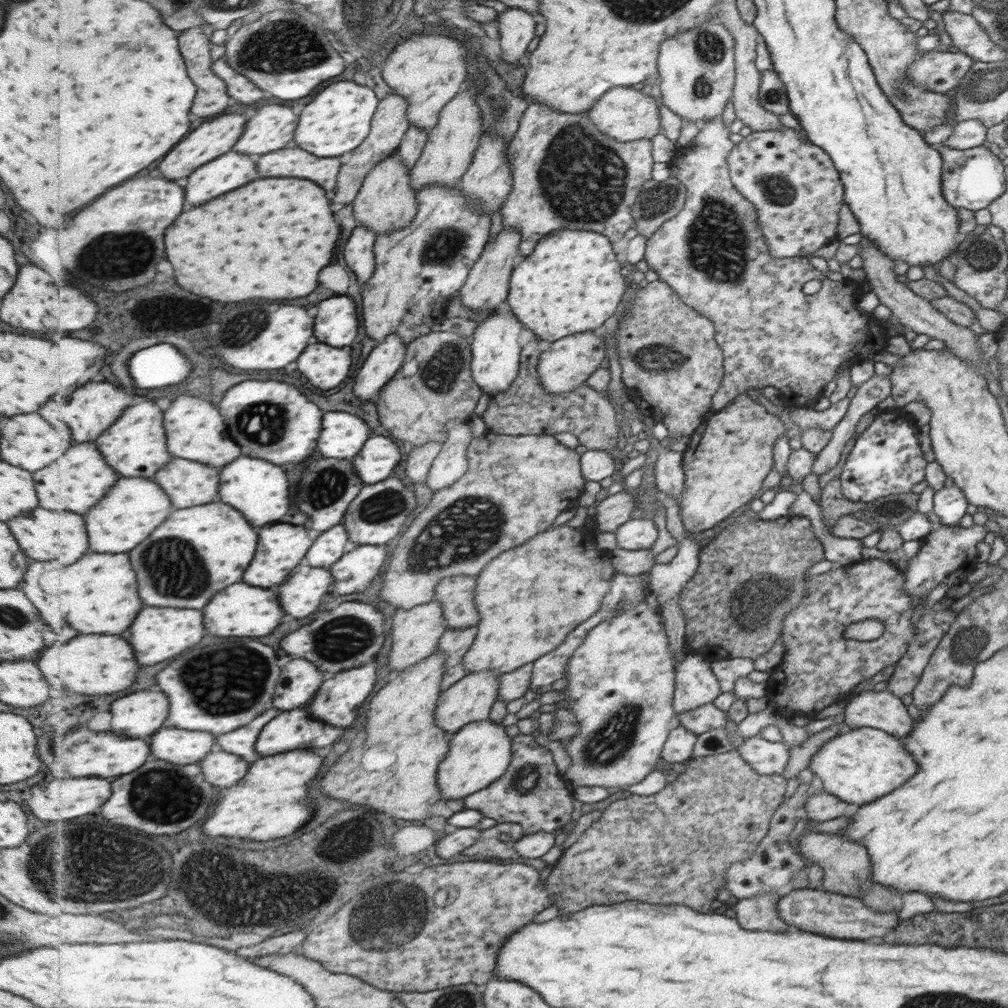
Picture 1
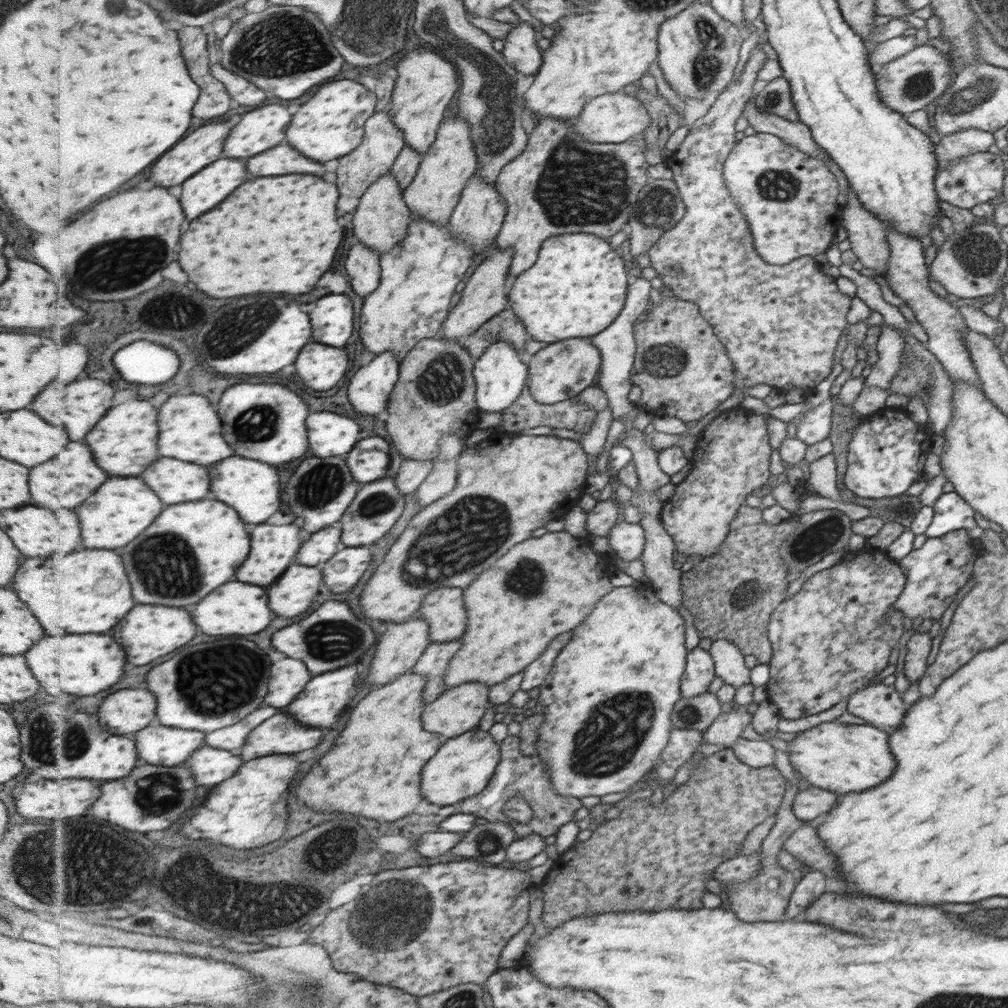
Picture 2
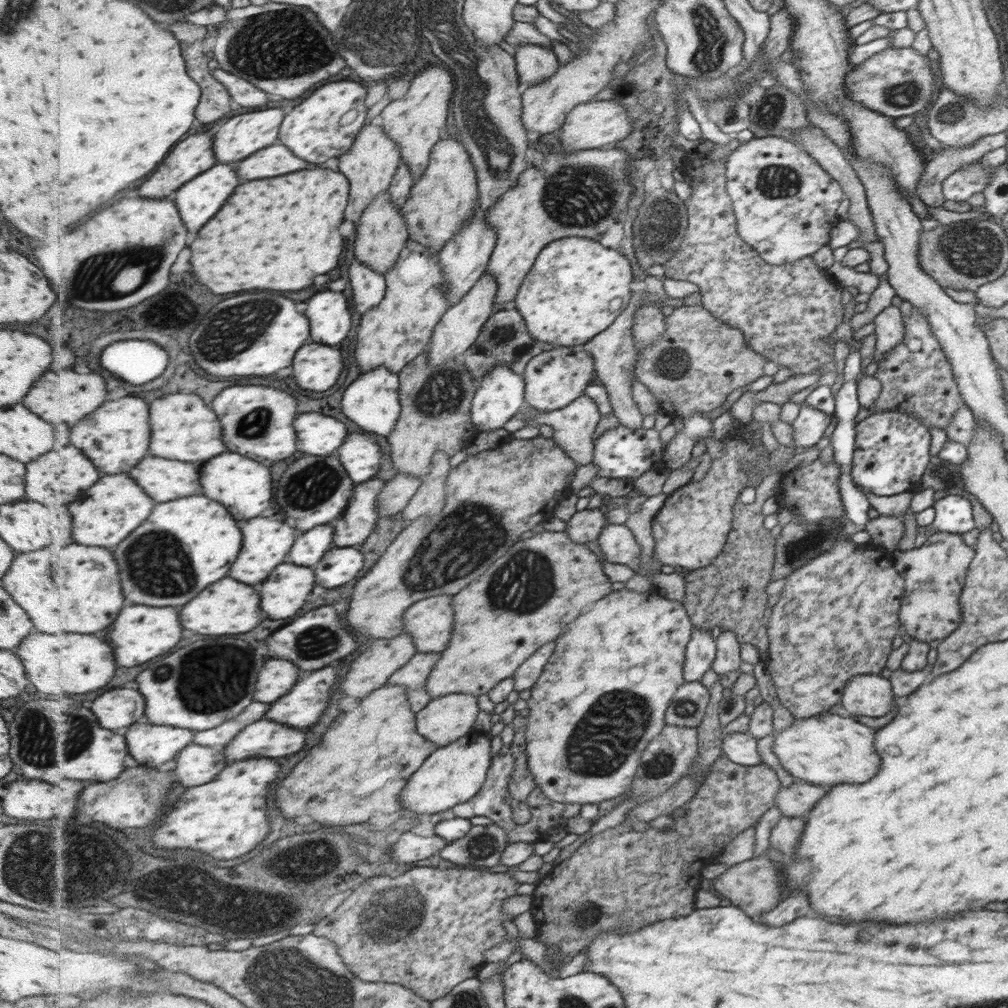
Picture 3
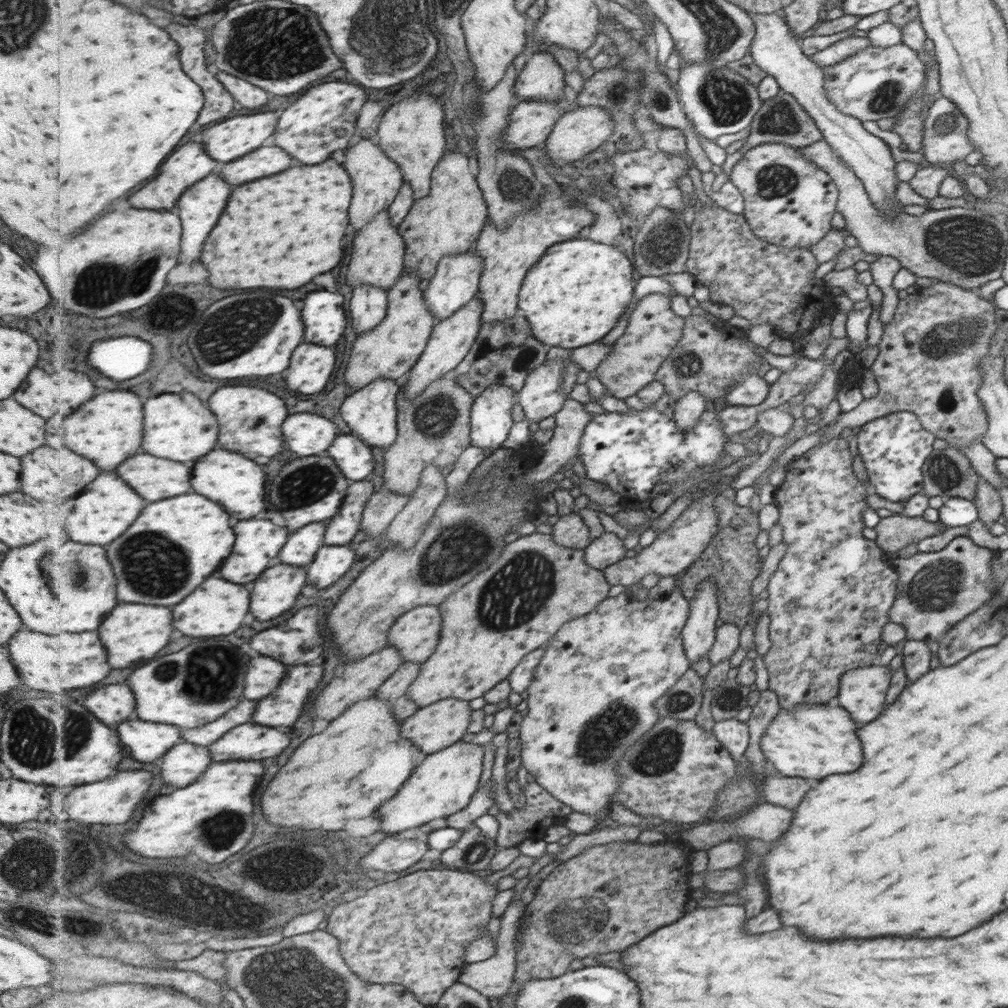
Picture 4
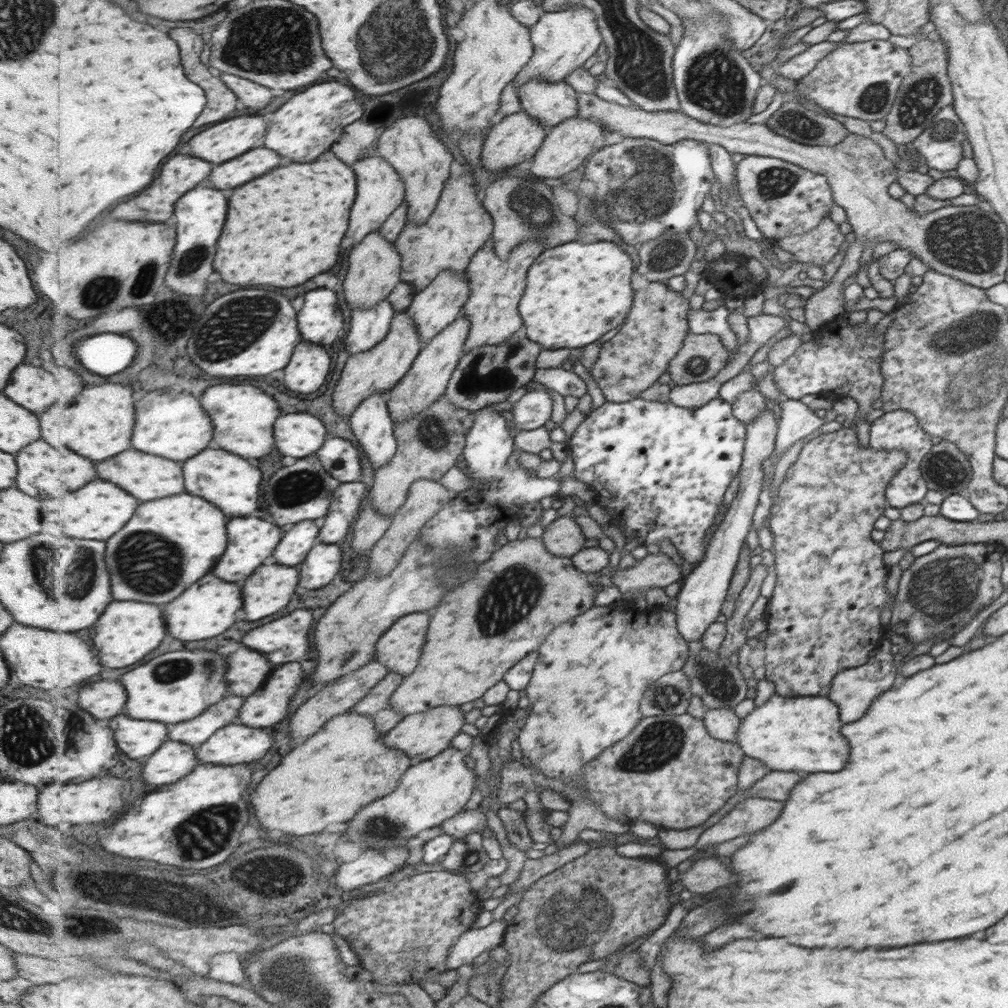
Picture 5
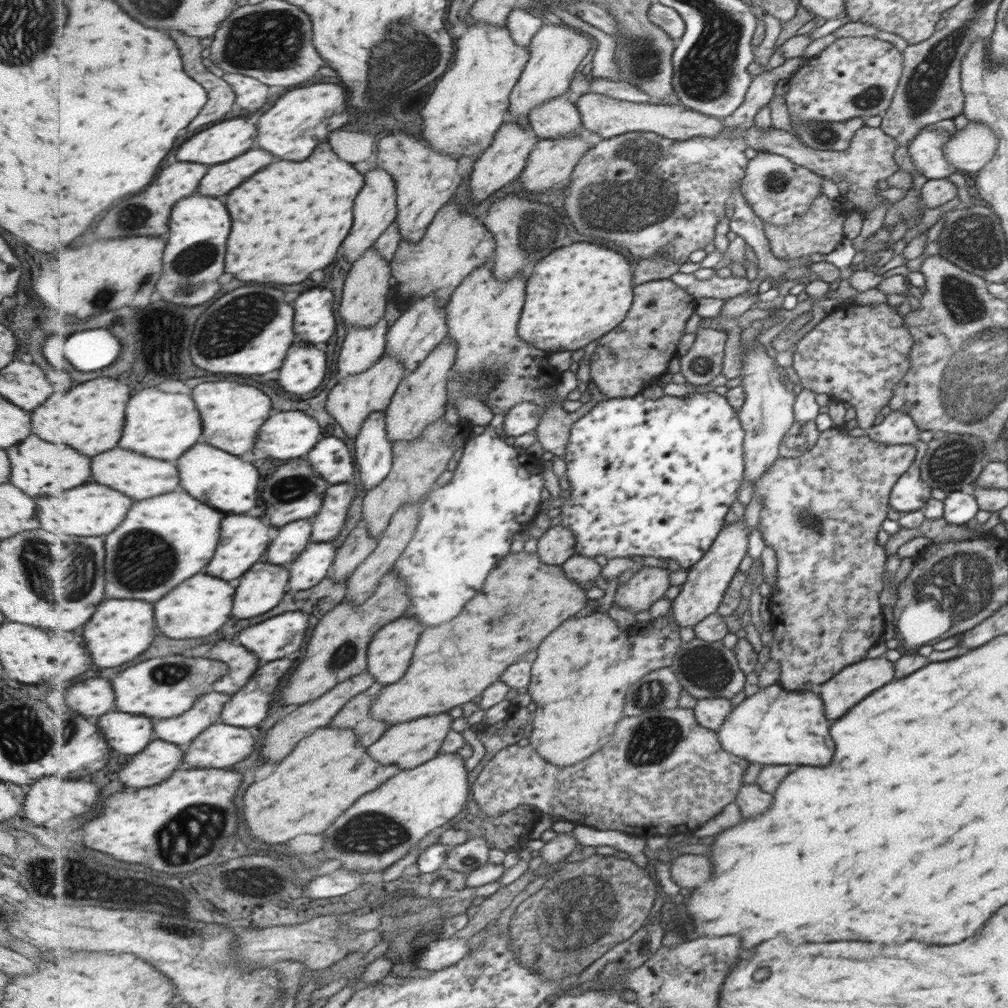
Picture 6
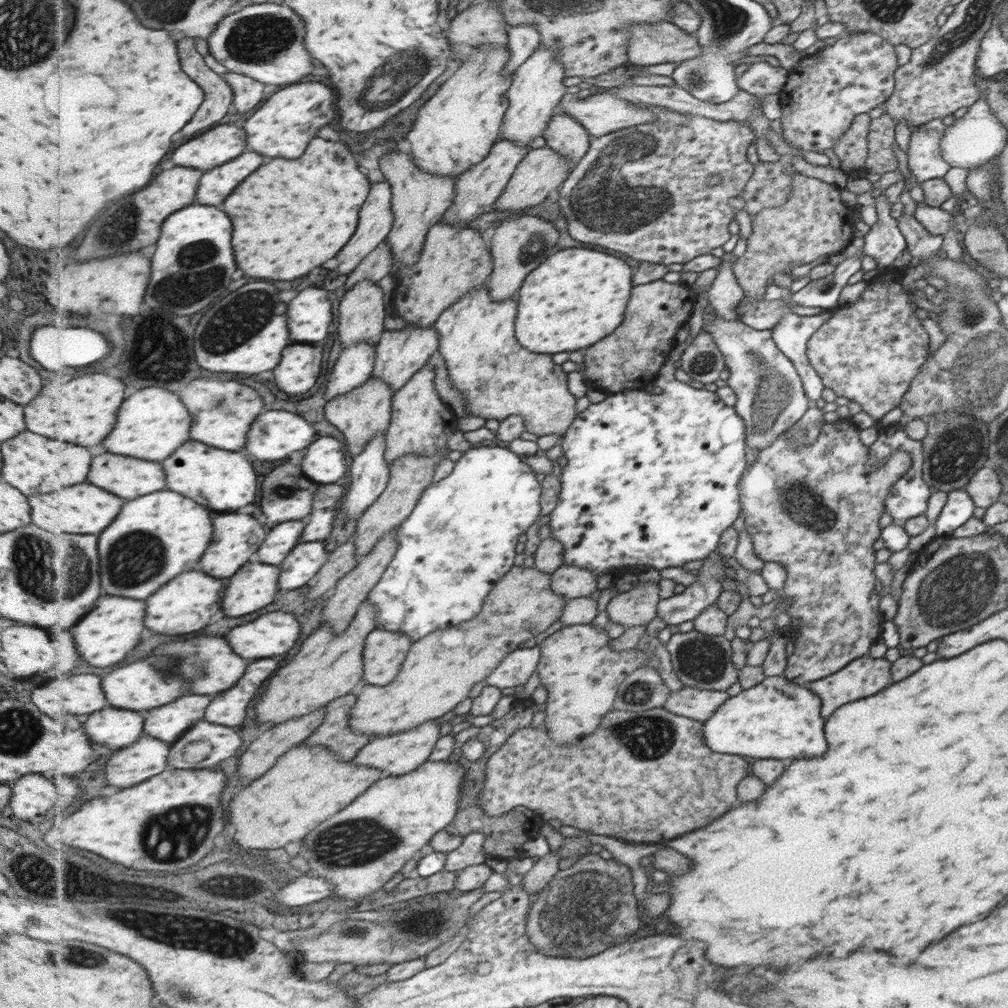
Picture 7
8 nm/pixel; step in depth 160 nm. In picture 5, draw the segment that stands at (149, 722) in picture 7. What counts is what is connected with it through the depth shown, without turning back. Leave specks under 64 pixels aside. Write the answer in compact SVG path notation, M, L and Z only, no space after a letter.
M227 696L223 702L211 706L205 714L199 718L193 718L191 722L181 722L181 724L171 724L171 740L185 742L185 744L203 744L207 742L217 730L239 722L239 712L241 706L245 704L243 696Z

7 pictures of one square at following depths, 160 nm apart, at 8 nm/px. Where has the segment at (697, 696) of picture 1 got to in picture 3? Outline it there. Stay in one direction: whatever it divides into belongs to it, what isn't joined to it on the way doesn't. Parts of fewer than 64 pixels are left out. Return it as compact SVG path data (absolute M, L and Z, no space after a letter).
M695 627L691 642L686 650L686 682L697 682L714 665L717 654L716 639L707 627Z

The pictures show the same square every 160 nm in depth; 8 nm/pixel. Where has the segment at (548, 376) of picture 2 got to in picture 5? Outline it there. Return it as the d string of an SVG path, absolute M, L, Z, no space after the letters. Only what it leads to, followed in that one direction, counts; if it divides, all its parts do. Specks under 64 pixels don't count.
M531 390L514 403L515 427L521 430L535 430L545 426L553 414L553 398L549 390Z

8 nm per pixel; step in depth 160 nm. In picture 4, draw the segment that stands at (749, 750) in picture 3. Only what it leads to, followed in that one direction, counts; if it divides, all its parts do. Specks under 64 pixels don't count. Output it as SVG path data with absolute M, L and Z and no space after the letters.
M736 719L721 720L716 722L713 733L735 761L743 762L743 754L748 748L748 727L745 723Z

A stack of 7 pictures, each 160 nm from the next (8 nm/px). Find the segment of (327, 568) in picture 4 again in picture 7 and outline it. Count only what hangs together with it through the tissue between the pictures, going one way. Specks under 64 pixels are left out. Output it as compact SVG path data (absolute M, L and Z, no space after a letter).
M324 541L299 543L299 546L287 556L287 562L281 565L283 589L295 590L309 586L328 558L330 553L325 550Z

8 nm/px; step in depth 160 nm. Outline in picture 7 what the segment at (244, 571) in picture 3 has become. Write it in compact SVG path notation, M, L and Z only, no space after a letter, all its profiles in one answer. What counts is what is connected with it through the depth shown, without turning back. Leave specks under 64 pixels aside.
M221 514L215 518L215 542L211 544L211 550L203 556L201 570L215 576L215 578L231 578L235 572L251 560L251 556L261 548L265 542L267 530L263 524L253 516L243 514Z

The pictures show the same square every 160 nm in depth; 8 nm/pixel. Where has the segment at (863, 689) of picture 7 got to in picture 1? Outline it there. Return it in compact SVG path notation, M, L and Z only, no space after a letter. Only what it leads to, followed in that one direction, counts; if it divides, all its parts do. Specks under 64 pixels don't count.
M863 691L849 698L844 722L850 730L866 727L885 731L901 740L909 734L911 718L893 691Z

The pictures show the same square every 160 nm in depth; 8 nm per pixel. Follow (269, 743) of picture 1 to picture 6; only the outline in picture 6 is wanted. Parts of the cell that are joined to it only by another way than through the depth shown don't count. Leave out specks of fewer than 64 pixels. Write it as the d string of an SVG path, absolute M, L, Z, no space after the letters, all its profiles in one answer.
M215 724L197 738L185 752L185 762L199 762L199 768L207 768L209 762L217 762L217 768L227 768L243 762L257 748L257 738L251 730L229 724Z

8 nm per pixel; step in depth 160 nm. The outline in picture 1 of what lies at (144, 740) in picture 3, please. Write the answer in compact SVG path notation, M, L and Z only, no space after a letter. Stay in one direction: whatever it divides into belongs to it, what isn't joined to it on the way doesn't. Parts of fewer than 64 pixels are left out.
M163 728L151 740L151 752L175 765L196 764L211 754L217 742L218 735L209 731Z

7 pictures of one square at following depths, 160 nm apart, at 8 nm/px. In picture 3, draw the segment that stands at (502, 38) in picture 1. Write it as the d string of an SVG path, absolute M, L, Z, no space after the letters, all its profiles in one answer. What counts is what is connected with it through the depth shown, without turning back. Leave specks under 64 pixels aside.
M524 44L515 47L515 50L520 82L527 82L528 85L550 80L561 66L558 55L549 47Z

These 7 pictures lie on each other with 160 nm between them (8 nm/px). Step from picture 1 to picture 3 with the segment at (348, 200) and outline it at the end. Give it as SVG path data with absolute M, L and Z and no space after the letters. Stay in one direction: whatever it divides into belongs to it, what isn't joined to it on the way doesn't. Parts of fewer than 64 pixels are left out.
M367 124L363 128L363 134L359 134L359 138L355 140L353 148L357 150L349 150L341 158L341 170L343 174L347 174L347 178L351 178L351 206L347 206L347 220L359 222L359 218L363 216L363 210L371 205L374 198L378 194L388 192L403 160L400 144L386 133L382 125Z

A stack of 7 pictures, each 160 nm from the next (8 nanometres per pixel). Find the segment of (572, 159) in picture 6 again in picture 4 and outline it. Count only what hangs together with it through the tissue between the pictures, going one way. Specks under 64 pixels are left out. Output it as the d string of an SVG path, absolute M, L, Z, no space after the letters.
M590 105L568 111L557 121L553 132L544 144L547 157L555 163L555 170L557 170L556 162L559 160L563 160L564 163L581 160L583 156L603 146L603 142L607 142L613 136L616 125L613 116L599 106Z

